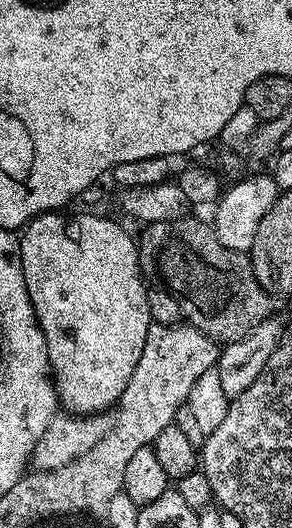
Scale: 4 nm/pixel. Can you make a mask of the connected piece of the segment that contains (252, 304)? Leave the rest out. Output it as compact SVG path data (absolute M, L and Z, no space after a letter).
M187 215L169 221L145 226L141 230L142 237L137 238L138 262L142 264L142 272L151 282L157 283L161 288L167 289L180 303L183 318L192 327L196 327L213 341L225 343L244 339L252 327L260 327L275 312L271 294L265 293L252 271L252 263L246 253L232 251L223 238L214 234L209 224L197 221L194 215Z

